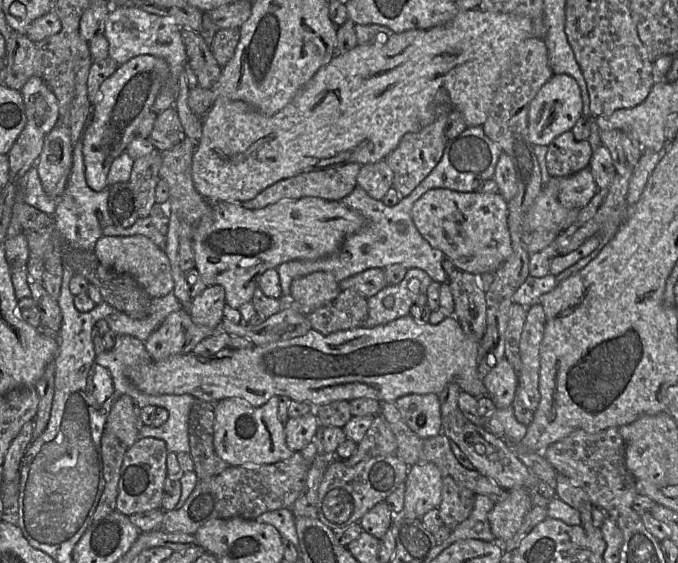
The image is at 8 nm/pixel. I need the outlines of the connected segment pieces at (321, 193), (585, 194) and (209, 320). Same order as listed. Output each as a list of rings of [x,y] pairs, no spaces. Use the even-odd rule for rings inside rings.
[[[348,163],[342,166],[304,172],[296,176],[280,180],[262,190],[256,197],[241,203],[246,209],[261,209],[281,200],[315,197],[327,201],[340,202],[357,186],[357,176],[362,165]]]
[[[587,167],[561,179],[558,200],[568,209],[581,209],[589,203],[598,190],[593,174]]]
[[[207,286],[202,293],[192,299],[189,311],[192,322],[216,329],[223,320],[225,290],[222,286]]]

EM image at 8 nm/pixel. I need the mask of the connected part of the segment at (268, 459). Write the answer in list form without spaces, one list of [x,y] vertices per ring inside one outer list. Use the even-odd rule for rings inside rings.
[[[278,396],[263,406],[252,407],[239,399],[224,399],[214,409],[213,447],[217,456],[231,467],[269,465],[288,459],[294,453],[285,439],[285,423],[278,417]]]

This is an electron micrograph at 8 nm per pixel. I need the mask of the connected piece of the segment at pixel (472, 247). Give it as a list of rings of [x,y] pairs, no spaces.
[[[430,189],[413,205],[411,218],[431,247],[442,251],[459,271],[475,276],[494,273],[512,253],[507,225],[507,202],[500,193],[455,192]]]

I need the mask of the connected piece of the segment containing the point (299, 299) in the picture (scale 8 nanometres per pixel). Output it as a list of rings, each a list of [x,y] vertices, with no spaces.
[[[316,271],[293,280],[290,300],[299,306],[302,314],[308,315],[333,301],[340,292],[339,283],[331,273]]]

